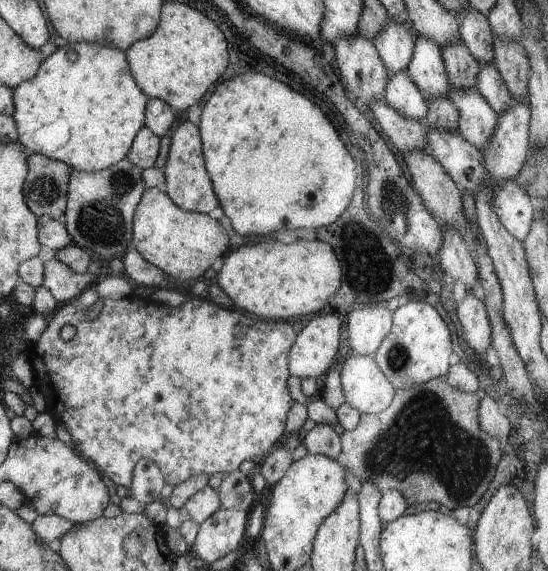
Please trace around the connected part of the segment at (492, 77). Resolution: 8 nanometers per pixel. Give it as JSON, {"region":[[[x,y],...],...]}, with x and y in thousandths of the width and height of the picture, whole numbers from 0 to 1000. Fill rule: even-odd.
{"region":[[[876,114],[870,140],[874,165],[909,203],[934,186],[936,172],[903,114]]]}

